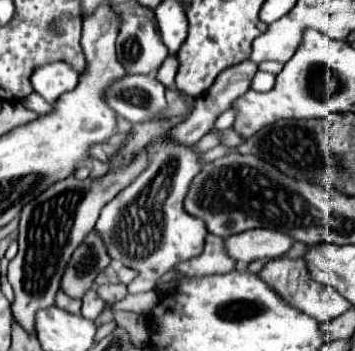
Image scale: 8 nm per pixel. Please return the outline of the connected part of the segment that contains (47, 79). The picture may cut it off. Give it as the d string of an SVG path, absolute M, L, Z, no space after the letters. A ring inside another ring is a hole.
M58 61L38 67L30 81L34 91L54 105L62 93L72 91L78 85L78 73L74 73L74 69L68 63Z

